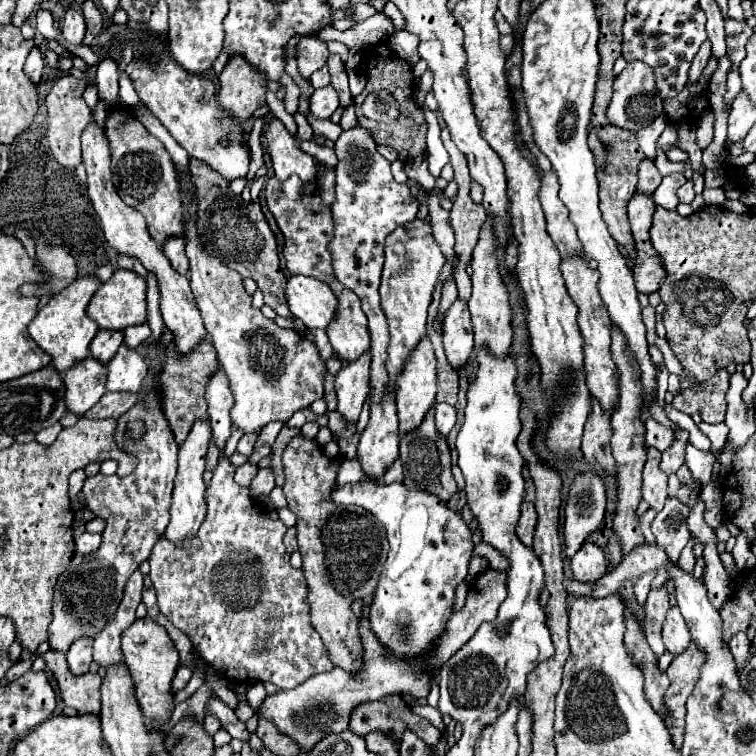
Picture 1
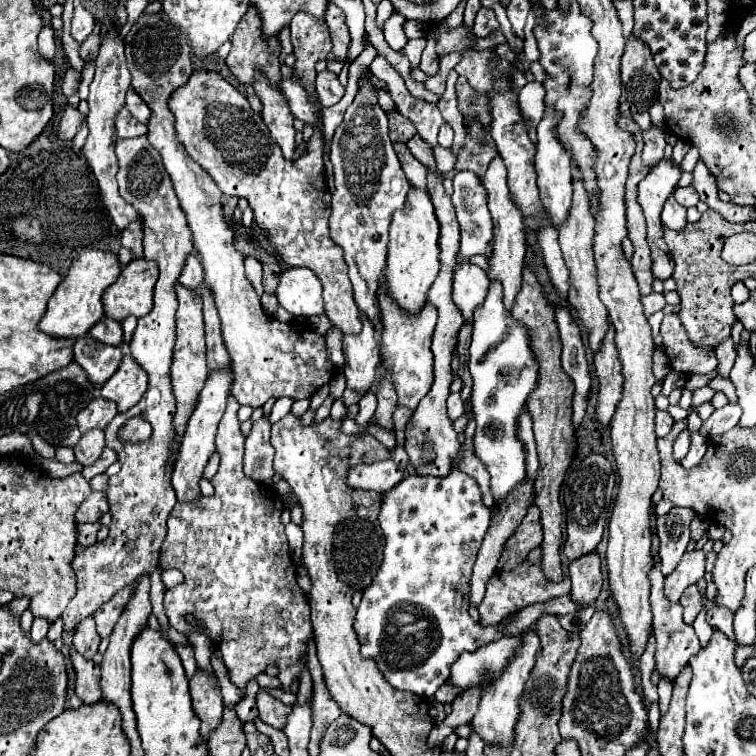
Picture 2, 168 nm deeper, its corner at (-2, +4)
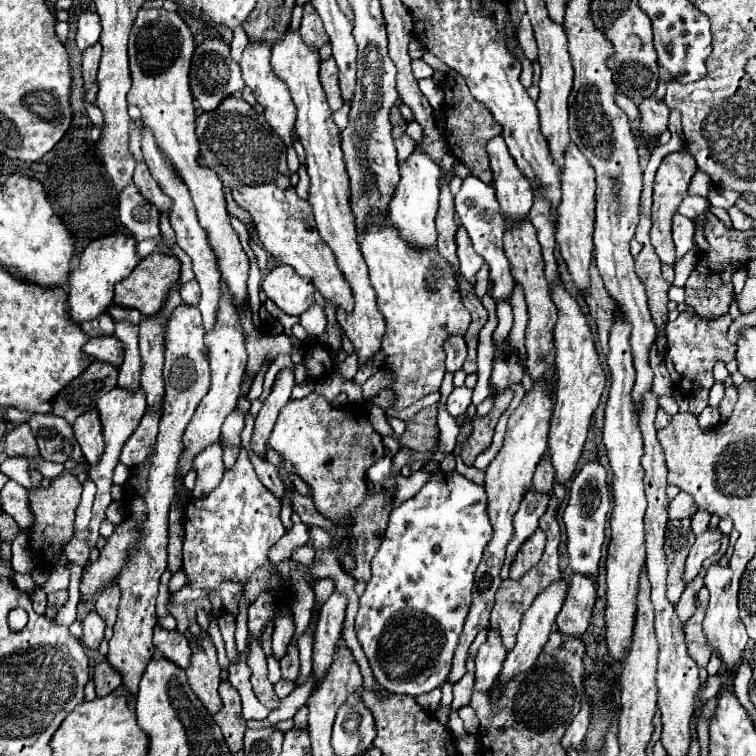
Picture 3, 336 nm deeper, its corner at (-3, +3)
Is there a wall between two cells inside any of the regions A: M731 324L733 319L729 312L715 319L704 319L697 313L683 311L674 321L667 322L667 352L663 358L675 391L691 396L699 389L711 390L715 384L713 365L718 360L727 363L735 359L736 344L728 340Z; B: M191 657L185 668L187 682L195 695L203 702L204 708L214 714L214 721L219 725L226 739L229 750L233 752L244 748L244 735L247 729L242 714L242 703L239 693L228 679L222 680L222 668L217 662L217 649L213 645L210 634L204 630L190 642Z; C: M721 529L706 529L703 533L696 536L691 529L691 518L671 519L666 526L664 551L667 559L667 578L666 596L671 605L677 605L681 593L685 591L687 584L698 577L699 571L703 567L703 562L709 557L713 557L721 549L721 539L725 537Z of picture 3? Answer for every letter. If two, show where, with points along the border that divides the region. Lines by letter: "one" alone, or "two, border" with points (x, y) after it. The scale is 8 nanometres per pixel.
A: one
B: two, border (221, 679), (218, 687), (221, 705), (214, 714)
C: two, border (696, 536), (690, 546), (683, 566), (683, 580), (686, 584)

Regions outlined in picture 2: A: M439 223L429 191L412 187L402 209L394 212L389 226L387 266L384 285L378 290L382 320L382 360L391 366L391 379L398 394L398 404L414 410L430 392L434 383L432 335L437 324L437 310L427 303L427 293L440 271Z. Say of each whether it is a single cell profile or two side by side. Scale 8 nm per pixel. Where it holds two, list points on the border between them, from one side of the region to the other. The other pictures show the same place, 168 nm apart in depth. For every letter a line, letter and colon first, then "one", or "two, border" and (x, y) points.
A: two, border (384, 283), (386, 292), (406, 312), (415, 313), (426, 302)

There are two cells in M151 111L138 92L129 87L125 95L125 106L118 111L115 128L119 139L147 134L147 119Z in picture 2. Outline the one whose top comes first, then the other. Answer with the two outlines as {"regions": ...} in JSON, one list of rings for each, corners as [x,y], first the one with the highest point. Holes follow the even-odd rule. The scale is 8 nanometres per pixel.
{"regions":[[[[129,87],[126,92],[125,105],[135,120],[147,125],[147,119],[150,119],[151,111],[142,97],[138,95],[138,92],[134,91],[133,87]]],[[[126,105],[118,111],[115,118],[115,128],[119,139],[147,134],[147,125],[141,124],[138,120],[135,120],[134,116],[132,116],[130,111],[126,108]]]]}

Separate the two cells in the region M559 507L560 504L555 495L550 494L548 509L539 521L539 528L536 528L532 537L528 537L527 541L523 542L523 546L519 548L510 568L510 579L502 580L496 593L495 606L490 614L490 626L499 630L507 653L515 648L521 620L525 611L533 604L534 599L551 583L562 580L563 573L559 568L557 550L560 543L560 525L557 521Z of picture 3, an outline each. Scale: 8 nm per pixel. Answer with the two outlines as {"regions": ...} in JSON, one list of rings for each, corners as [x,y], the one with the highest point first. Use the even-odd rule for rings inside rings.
{"regions":[[[[550,494],[550,500],[548,500],[547,512],[543,515],[543,518],[539,521],[539,528],[542,529],[546,536],[546,544],[542,553],[541,560],[537,565],[534,565],[529,572],[524,574],[520,580],[513,581],[513,579],[502,580],[501,585],[496,593],[495,606],[491,610],[490,614],[490,626],[499,630],[501,634],[501,640],[507,653],[515,648],[516,635],[519,632],[521,620],[523,615],[539,593],[550,586],[554,581],[562,580],[562,572],[559,568],[558,559],[558,545],[560,543],[560,525],[557,519],[557,512],[560,504],[555,495]]],[[[536,528],[532,537],[528,537],[527,541],[523,542],[523,546],[519,548],[514,561],[512,562],[509,578],[513,581],[520,580],[524,574],[539,563],[546,544],[546,536],[541,528]]]]}

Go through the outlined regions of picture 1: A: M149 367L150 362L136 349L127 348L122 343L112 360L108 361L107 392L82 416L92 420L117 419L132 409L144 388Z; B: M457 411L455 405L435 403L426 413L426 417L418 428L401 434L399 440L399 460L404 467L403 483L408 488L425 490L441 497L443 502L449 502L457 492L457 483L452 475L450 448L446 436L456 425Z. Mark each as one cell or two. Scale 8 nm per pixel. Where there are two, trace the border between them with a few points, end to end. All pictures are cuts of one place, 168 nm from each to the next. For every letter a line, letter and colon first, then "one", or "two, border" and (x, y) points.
A: two, border (107, 391), (128, 391), (137, 395)
B: two, border (435, 405), (435, 428), (445, 436)

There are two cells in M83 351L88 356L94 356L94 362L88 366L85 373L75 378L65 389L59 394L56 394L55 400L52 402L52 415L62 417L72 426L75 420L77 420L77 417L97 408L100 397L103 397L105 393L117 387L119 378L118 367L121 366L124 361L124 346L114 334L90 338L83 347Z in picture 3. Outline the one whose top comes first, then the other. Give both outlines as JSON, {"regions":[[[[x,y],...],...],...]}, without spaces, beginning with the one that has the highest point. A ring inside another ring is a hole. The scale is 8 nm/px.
{"regions":[[[[114,334],[90,338],[83,351],[88,356],[94,356],[94,360],[111,363],[116,367],[124,361],[124,346]]],[[[94,360],[85,373],[56,394],[52,402],[52,415],[62,417],[73,426],[77,417],[96,409],[99,398],[117,387],[118,378],[116,365]]]]}

